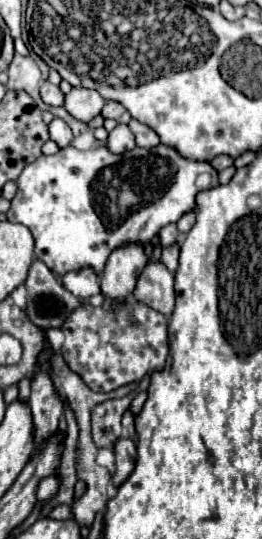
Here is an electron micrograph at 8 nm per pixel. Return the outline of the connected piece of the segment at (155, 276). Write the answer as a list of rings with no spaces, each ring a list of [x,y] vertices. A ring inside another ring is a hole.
[[[148,263],[138,277],[134,297],[164,317],[170,317],[174,311],[174,277],[162,263]]]

